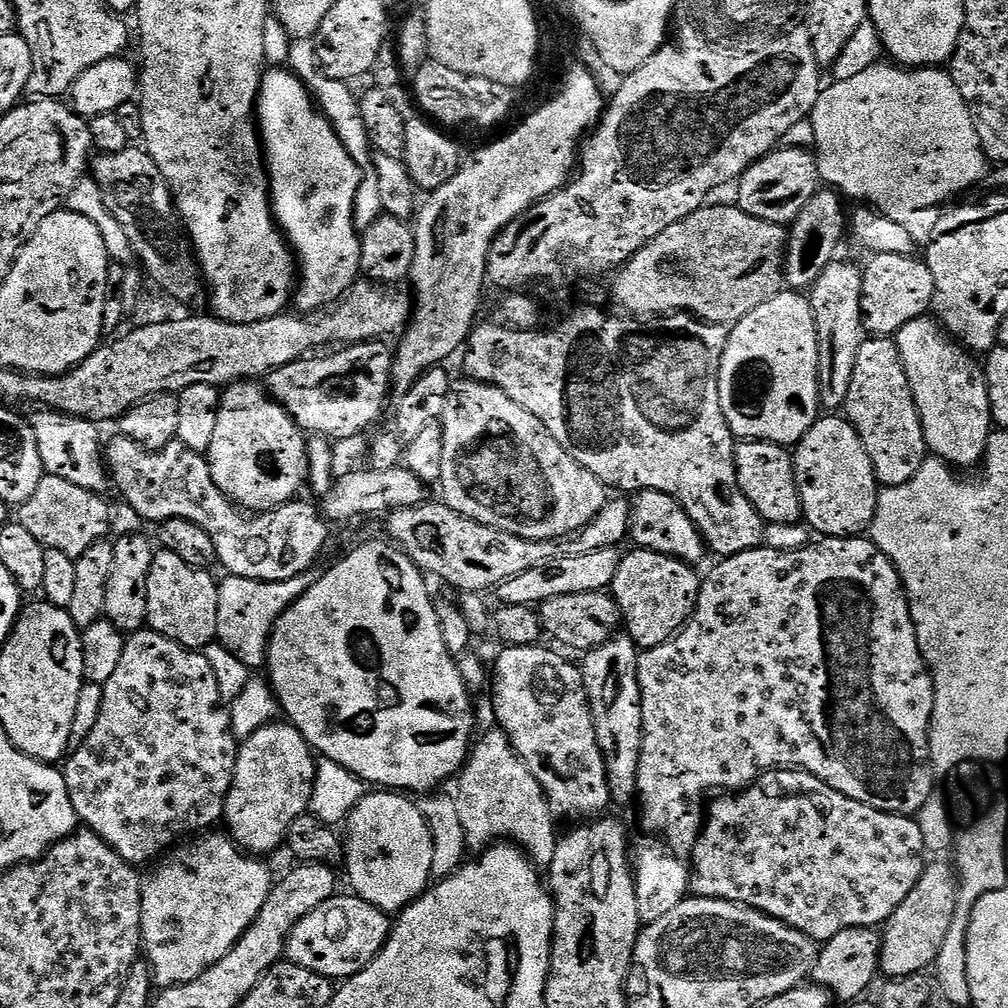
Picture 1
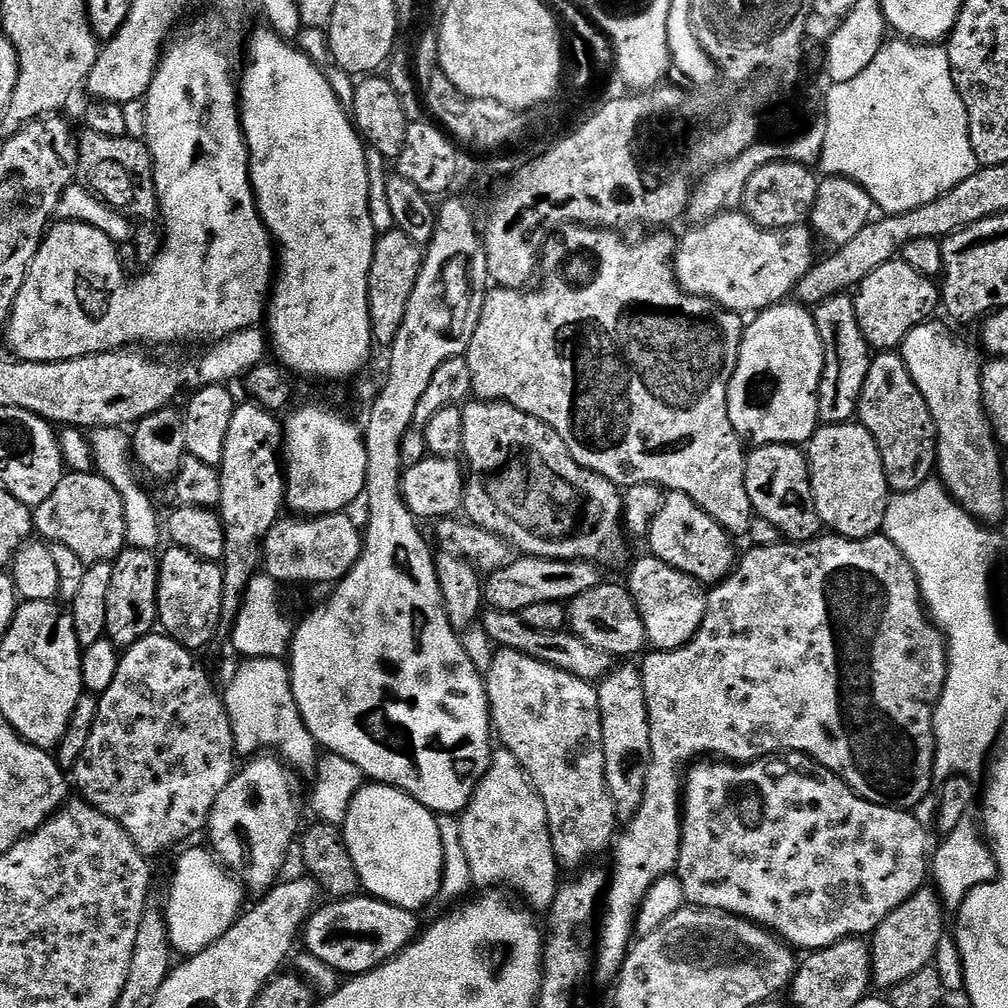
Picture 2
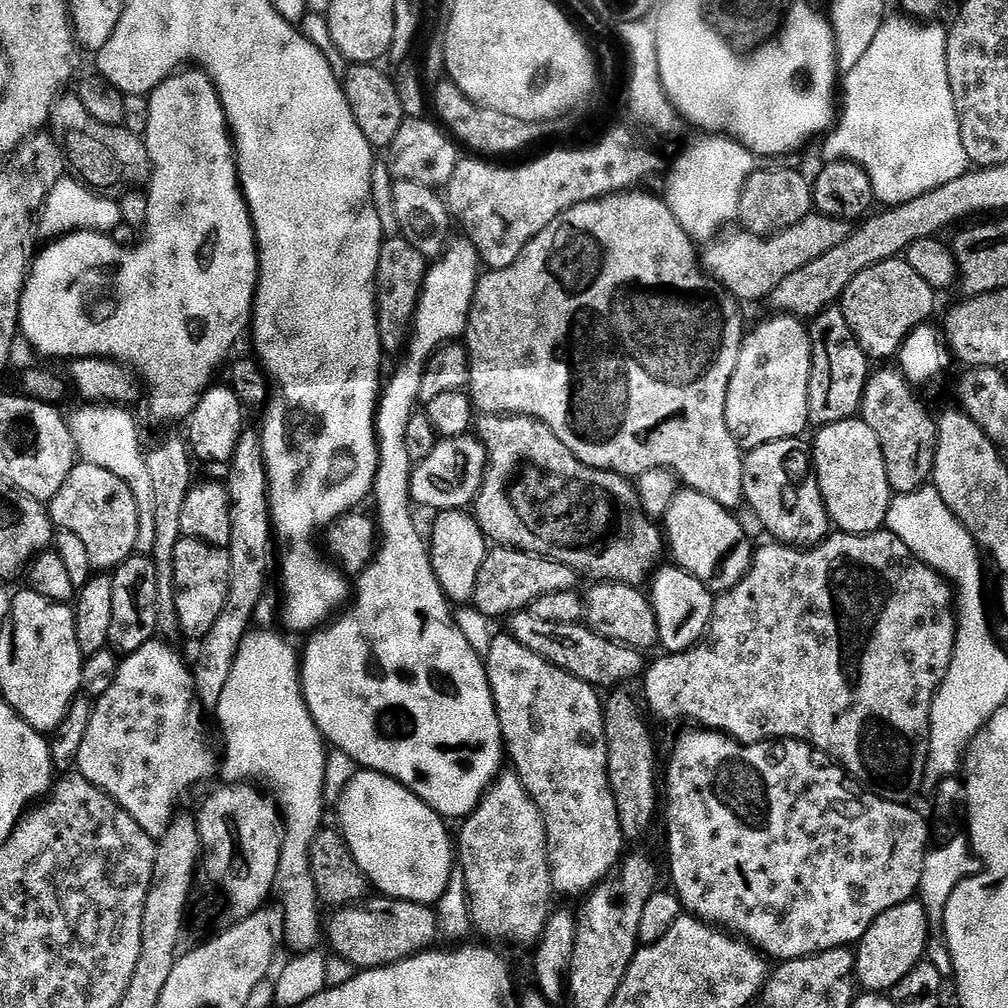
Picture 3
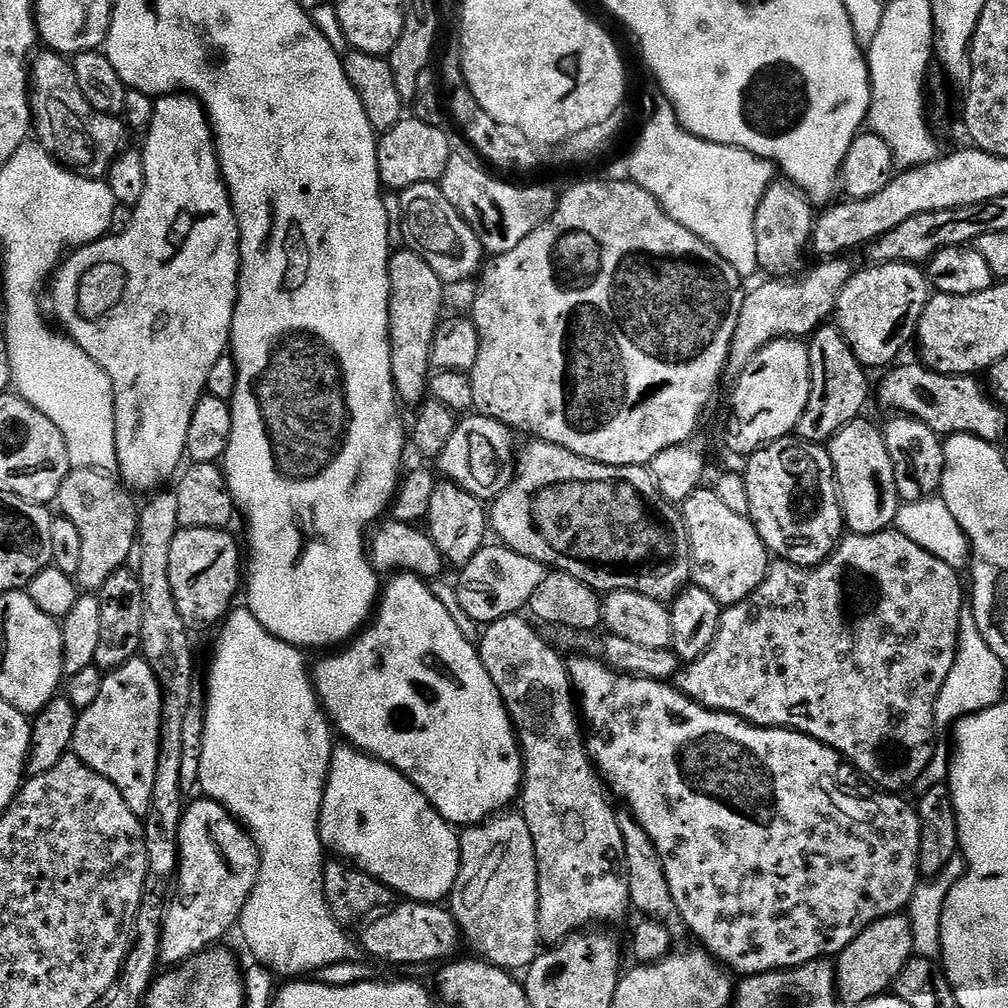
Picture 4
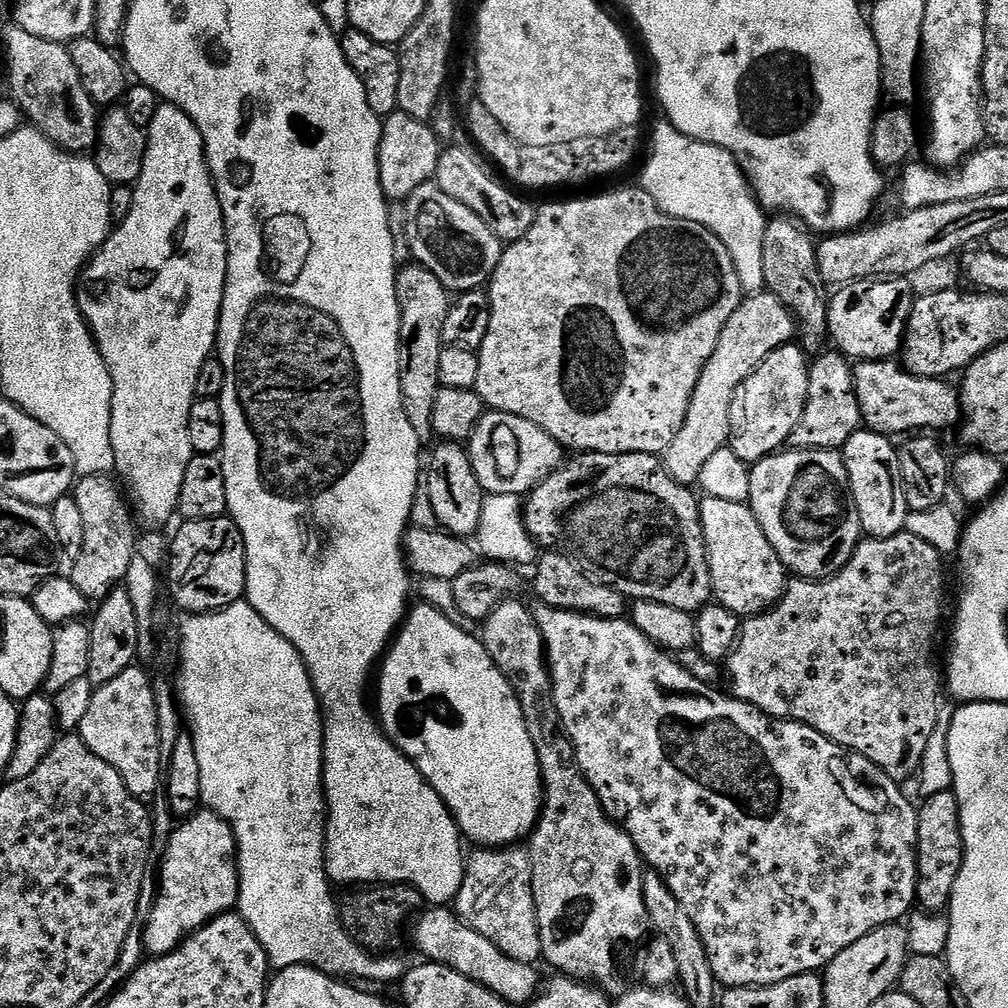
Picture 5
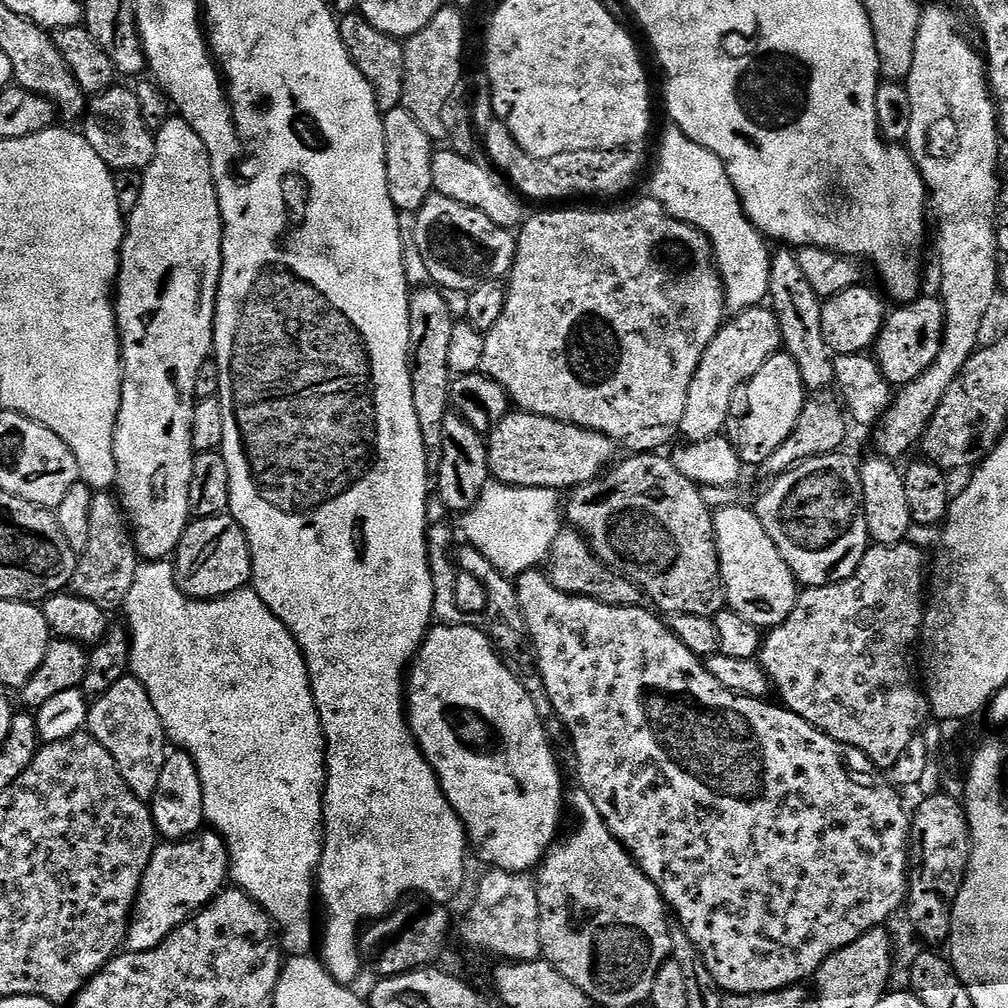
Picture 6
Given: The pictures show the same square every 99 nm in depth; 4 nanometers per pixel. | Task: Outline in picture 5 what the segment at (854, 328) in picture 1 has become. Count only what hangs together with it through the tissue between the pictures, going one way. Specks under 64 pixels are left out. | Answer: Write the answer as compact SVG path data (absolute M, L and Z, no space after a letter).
M825 350L811 361L808 370L808 397L802 410L802 418L798 418L798 426L790 434L787 447L794 448L826 448L829 450L843 449L844 443L858 431L861 431L862 421L858 410L858 398L854 394L853 365L848 357L835 350Z

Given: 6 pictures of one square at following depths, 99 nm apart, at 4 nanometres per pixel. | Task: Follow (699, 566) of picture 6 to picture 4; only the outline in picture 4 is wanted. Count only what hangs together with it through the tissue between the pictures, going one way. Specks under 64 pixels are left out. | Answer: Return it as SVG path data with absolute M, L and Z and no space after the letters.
M533 439L532 444L523 445L518 456L516 477L506 486L501 496L497 496L490 504L490 528L497 532L499 543L505 548L512 548L518 554L526 554L526 558L534 558L542 565L552 570L559 570L566 574L574 574L586 586L590 586L595 592L607 594L609 592L637 592L646 594L655 600L671 602L684 591L686 585L692 580L692 547L688 541L688 531L684 525L684 517L677 505L668 503L663 494L658 490L658 482L654 478L651 467L643 464L634 466L606 466L593 460L582 458L570 450L566 450L557 444L551 444L545 440Z

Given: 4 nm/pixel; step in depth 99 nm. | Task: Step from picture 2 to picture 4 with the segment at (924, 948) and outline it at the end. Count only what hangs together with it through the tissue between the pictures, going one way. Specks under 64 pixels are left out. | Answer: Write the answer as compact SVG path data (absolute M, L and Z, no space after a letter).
M897 914L876 920L850 946L839 953L836 965L836 983L841 997L858 1006L876 996L885 995L895 985L898 974L913 959L912 926L907 915Z

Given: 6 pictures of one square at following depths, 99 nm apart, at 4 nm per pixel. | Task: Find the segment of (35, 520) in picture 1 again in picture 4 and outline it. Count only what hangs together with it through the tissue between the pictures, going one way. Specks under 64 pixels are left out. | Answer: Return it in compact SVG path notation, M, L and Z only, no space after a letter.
M77 468L62 482L59 511L74 522L78 534L82 534L82 566L76 571L75 579L85 593L99 593L110 574L127 565L130 550L137 547L140 514L131 495L133 493L115 475L95 472L93 468Z

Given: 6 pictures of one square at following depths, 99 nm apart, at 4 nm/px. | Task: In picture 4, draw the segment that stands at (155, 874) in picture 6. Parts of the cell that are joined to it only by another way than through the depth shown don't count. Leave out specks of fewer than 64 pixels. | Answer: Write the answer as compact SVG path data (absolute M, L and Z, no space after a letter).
M207 798L199 799L200 800L194 801L193 804L191 801L184 812L182 826L180 827L180 867L174 881L174 895L171 897L170 903L164 913L164 929L162 930L162 942L160 943L160 958L161 961L163 961L165 965L168 964L168 966L182 964L184 961L189 960L191 956L196 956L199 952L204 952L208 948L219 945L221 941L223 941L220 939L222 939L231 928L233 931L233 929L239 925L240 915L260 877L260 847L257 846L255 840L252 839L252 833L218 802Z

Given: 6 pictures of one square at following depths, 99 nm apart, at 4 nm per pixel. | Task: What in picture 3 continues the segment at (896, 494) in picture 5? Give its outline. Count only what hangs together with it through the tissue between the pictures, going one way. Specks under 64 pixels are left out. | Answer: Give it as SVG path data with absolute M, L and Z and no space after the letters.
M853 418L834 422L830 426L819 429L815 435L816 477L820 482L829 521L839 531L853 532L856 536L867 536L870 532L881 531L888 519L888 508L892 504L894 493L890 486L890 478L886 474L886 458L882 452L882 442L878 440L878 434L874 434L874 430L863 418Z

